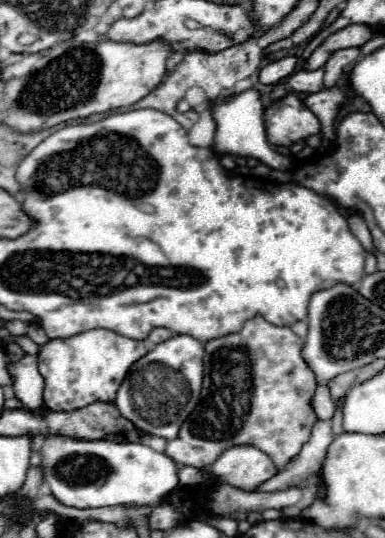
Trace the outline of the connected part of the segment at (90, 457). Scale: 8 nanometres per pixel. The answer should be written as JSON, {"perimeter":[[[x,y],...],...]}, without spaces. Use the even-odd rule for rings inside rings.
{"perimeter":[[[47,437],[41,453],[43,479],[53,497],[69,507],[153,507],[177,485],[177,465],[163,453],[143,443],[77,441],[69,437]]]}

